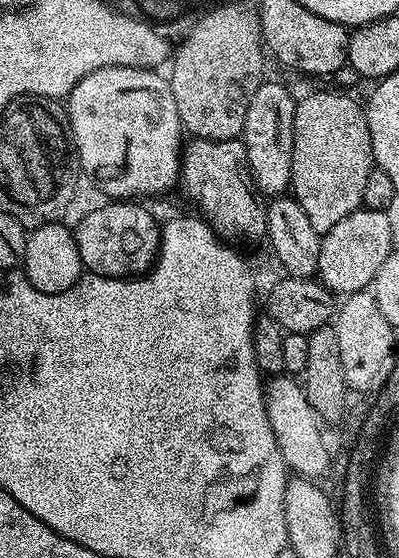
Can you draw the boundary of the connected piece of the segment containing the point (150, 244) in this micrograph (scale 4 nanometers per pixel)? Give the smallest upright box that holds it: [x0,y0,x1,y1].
[73,199,162,278]

